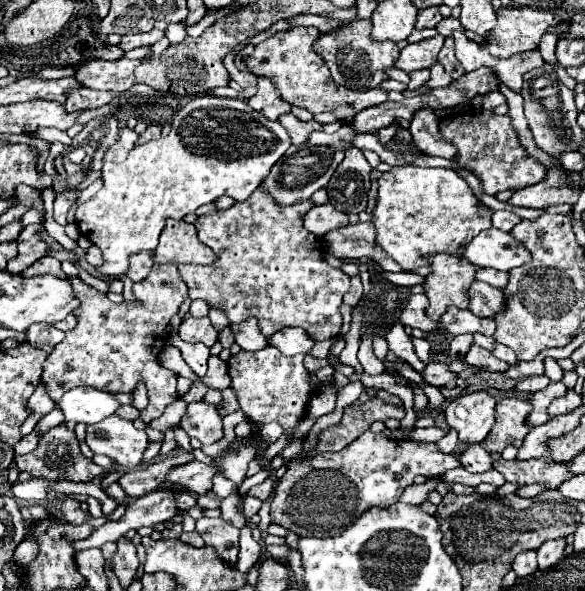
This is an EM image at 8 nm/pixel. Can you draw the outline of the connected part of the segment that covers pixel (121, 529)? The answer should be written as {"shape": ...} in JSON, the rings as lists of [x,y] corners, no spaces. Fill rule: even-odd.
{"shape":[[[162,489],[152,491],[150,495],[134,499],[118,521],[106,521],[88,539],[75,541],[72,546],[76,551],[101,548],[106,541],[118,541],[130,529],[140,529],[144,525],[156,525],[168,521],[176,515],[176,511],[178,507],[170,491]]]}

